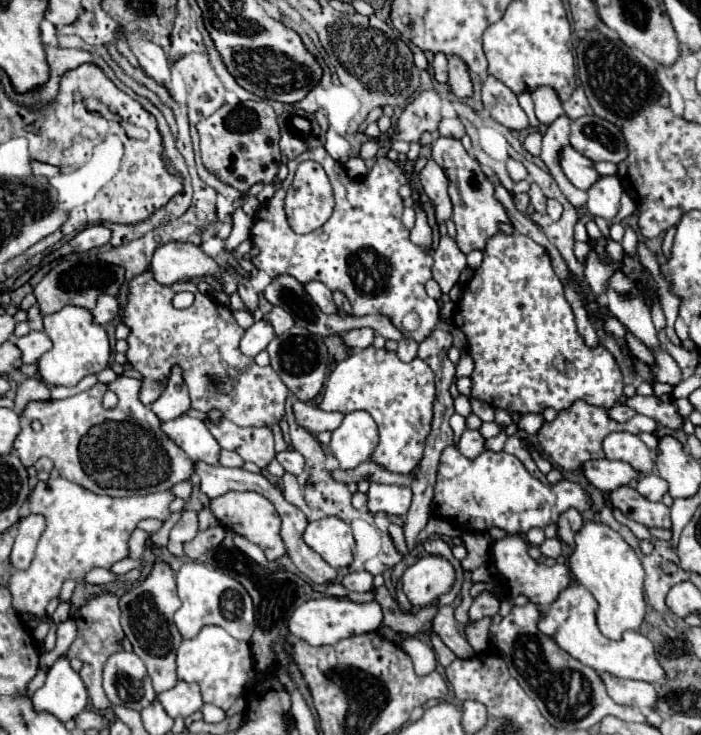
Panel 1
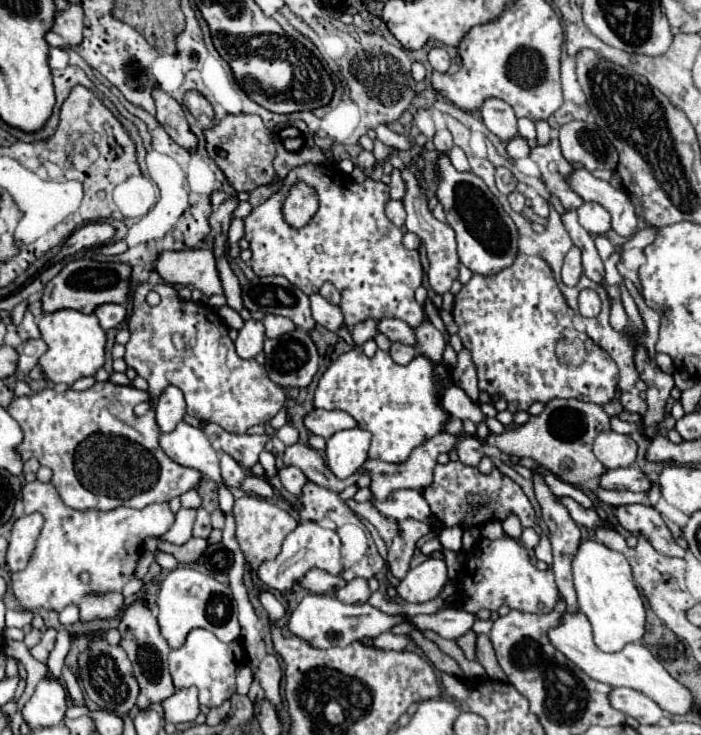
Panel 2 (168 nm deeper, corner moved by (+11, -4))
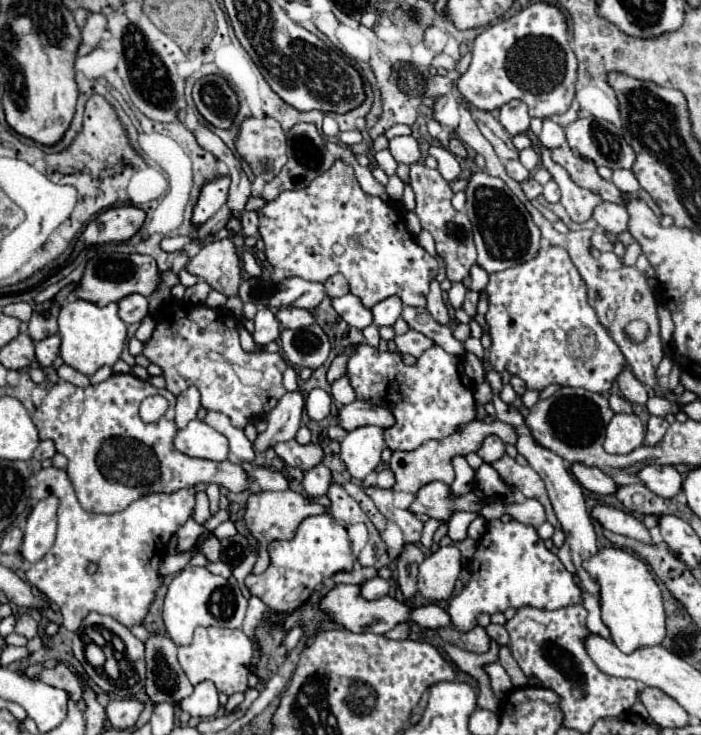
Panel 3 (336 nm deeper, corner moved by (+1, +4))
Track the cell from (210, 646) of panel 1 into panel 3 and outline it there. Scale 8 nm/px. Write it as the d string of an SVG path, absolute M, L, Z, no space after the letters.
M198 628L194 632L194 642L190 646L178 648L178 662L188 676L188 680L196 686L204 680L212 680L218 688L218 692L234 694L234 692L246 692L248 688L248 666L252 662L252 642L242 630L230 630L230 628Z

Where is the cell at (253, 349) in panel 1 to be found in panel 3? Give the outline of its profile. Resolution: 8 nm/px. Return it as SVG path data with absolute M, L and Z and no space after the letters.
M260 308L254 316L254 342L258 346L266 346L280 336L280 322L276 320L270 308Z

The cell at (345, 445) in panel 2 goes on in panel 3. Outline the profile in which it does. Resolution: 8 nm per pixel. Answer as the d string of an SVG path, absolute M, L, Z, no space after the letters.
M362 426L342 440L342 460L348 466L352 478L364 480L380 464L380 454L384 450L384 432L378 426Z

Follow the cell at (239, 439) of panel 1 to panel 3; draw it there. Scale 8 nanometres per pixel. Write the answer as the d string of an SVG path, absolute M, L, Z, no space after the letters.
M300 390L296 392L286 392L278 404L270 410L266 416L268 428L258 434L254 446L258 450L272 448L278 442L292 440L300 428L302 420L302 410L304 410L304 396Z

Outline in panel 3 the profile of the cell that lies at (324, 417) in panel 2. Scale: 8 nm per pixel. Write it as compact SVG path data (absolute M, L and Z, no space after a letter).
M354 400L348 406L342 406L338 412L338 422L344 430L354 430L360 426L378 426L378 428L390 428L394 426L394 416L384 406L374 406L366 400Z

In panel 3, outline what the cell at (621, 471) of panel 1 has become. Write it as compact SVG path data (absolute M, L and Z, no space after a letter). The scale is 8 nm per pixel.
M644 466L638 478L662 498L674 498L682 492L684 476L674 466Z

